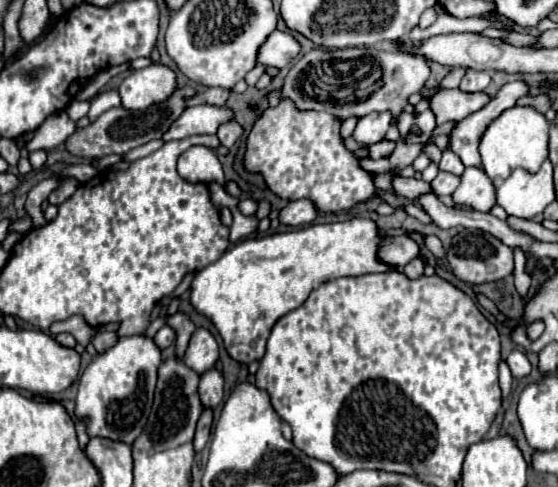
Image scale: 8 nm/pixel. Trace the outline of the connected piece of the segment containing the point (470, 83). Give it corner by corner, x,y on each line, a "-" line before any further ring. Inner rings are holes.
466,70
460,90
462,92
482,92
490,84
490,72
476,72
476,70

